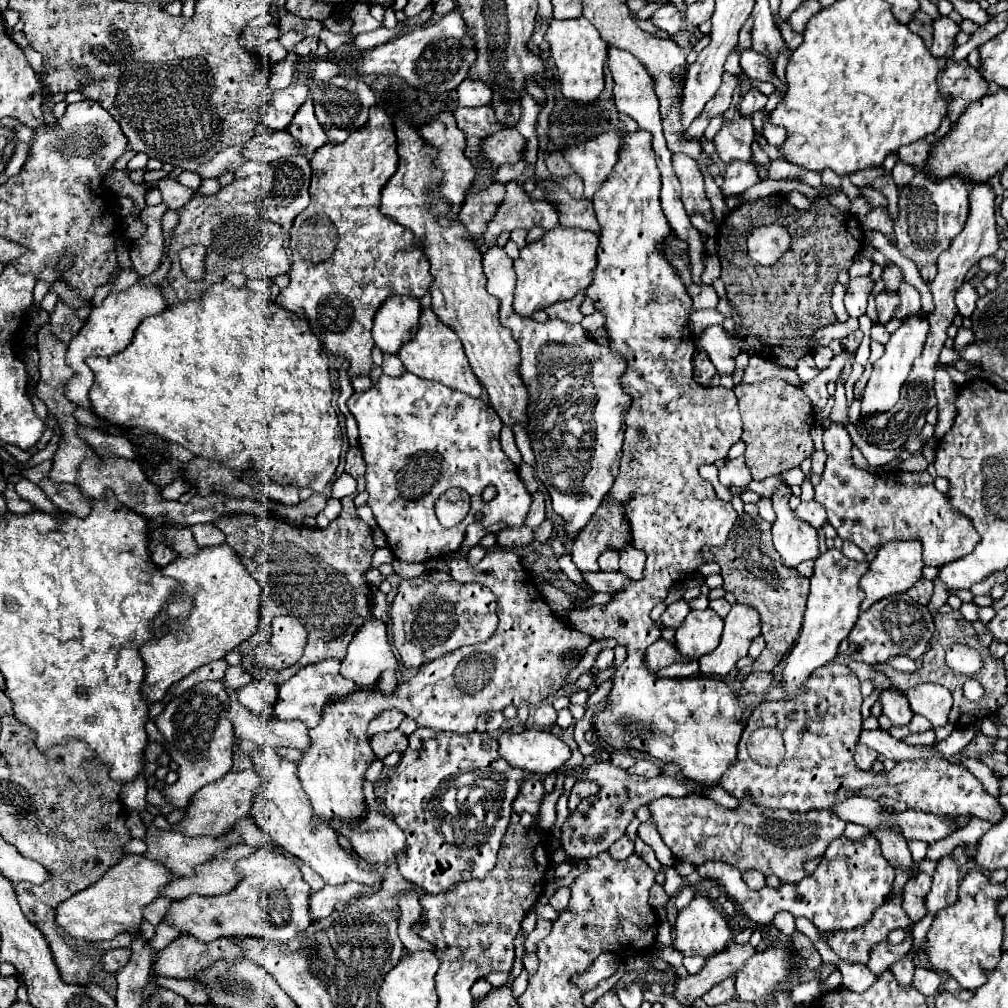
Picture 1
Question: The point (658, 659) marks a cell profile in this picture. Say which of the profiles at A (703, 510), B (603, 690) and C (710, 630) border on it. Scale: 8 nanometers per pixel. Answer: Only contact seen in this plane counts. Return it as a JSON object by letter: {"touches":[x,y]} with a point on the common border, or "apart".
{"A":{"touches":[645,657]},"B":"apart","C":{"touches":[681,653]}}

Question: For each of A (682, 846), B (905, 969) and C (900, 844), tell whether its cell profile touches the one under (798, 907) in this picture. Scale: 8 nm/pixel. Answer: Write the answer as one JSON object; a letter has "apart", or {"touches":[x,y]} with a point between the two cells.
{"A":{"touches":[723,862]},"B":"apart","C":{"touches":[881,851]}}

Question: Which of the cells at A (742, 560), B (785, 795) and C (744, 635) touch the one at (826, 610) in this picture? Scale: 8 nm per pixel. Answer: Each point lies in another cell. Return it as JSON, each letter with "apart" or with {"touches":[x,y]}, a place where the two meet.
{"A":{"touches":[802,618]},"B":{"touches":[807,680]},"C":"apart"}

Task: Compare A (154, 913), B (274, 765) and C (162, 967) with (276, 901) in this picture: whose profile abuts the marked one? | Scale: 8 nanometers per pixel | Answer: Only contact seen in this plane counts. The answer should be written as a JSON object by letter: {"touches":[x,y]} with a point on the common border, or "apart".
{"A":{"touches":[167,910]},"B":{"touches":[289,854]},"C":{"touches":[205,942]}}

